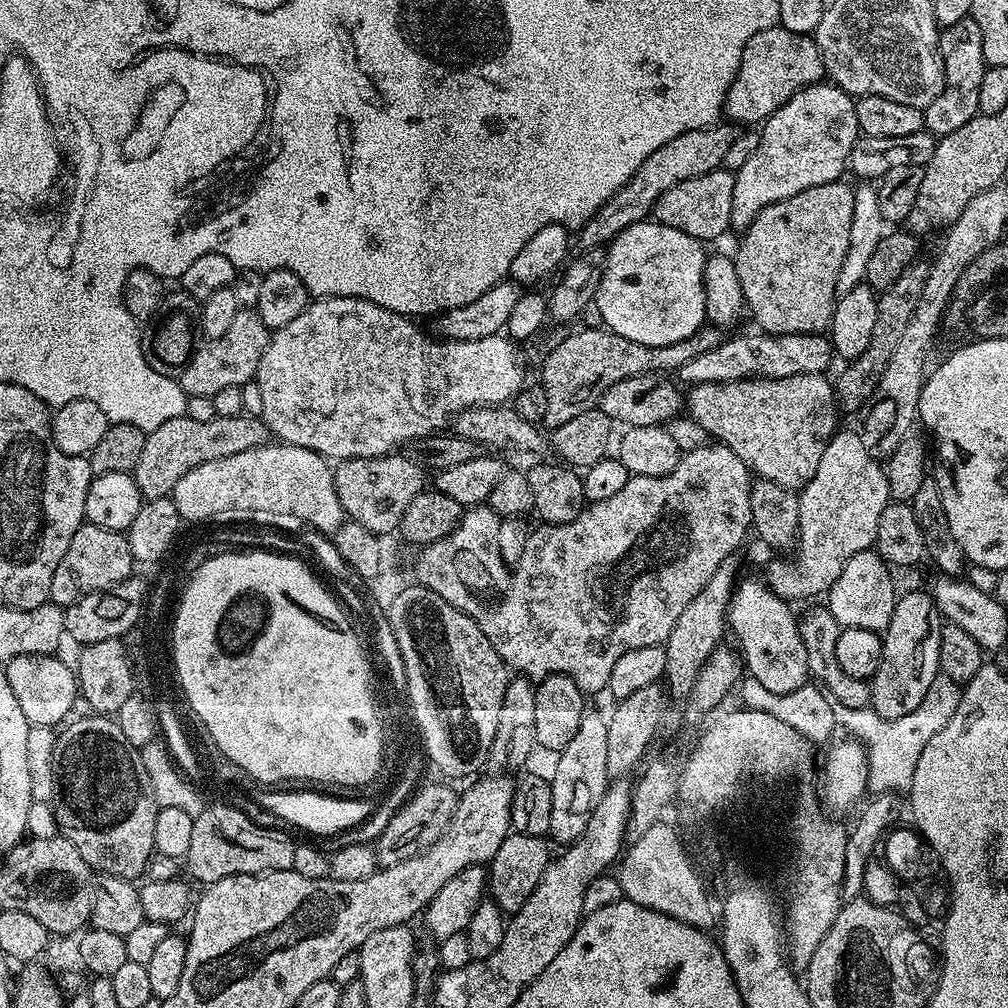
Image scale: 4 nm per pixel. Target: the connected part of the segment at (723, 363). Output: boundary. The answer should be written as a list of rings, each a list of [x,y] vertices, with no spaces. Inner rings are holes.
[[[752,330],[749,336],[732,336],[721,339],[714,350],[700,354],[691,362],[682,366],[678,376],[685,385],[693,384],[725,384],[735,380],[773,380],[774,378],[790,378],[794,374],[823,373],[824,367],[834,360],[834,353],[829,337],[824,334],[803,336],[769,336],[759,330]]]

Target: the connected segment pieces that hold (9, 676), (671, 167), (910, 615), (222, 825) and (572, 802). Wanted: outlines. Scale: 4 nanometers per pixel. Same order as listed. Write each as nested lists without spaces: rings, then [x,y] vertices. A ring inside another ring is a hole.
[[[26,654],[3,665],[6,682],[10,682],[10,690],[14,690],[14,698],[18,698],[18,706],[22,714],[26,714],[29,725],[56,726],[73,715],[72,706],[78,702],[76,673],[58,657],[56,654]]]
[[[717,122],[709,124],[707,128],[698,130],[686,130],[686,134],[678,134],[678,138],[670,138],[666,146],[658,146],[638,170],[626,182],[626,186],[619,188],[612,197],[595,212],[584,227],[579,229],[581,249],[591,250],[612,243],[622,230],[634,226],[638,222],[649,219],[653,215],[658,198],[670,186],[678,186],[678,182],[690,182],[694,178],[702,178],[702,174],[710,174],[715,168],[723,165],[726,158],[726,150],[734,143],[738,132],[731,123]]]
[[[927,591],[908,592],[897,599],[894,614],[882,633],[882,662],[892,664],[892,712],[884,712],[884,668],[879,665],[871,678],[872,707],[884,720],[900,720],[926,698],[930,682],[940,672],[940,630],[942,617]]]
[[[209,803],[194,817],[194,830],[186,857],[186,872],[189,872],[187,875],[193,881],[201,880],[201,885],[207,886],[231,876],[254,876],[262,872],[286,872],[291,869],[297,841],[291,840],[287,831],[279,827],[263,828],[246,813],[231,808],[231,803],[213,803]]]
[[[585,710],[582,722],[578,725],[578,734],[555,757],[556,769],[550,775],[554,803],[550,813],[550,830],[548,836],[560,843],[560,846],[572,844],[586,830],[586,822],[590,822],[590,814],[598,807],[598,802],[606,794],[608,771],[606,770],[606,726],[605,713]]]

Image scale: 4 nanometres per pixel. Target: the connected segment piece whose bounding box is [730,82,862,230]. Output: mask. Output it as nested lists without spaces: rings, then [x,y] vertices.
[[[811,84],[794,94],[794,98],[763,121],[754,154],[750,154],[750,159],[734,174],[734,203],[730,209],[732,228],[748,228],[763,208],[794,194],[802,194],[802,190],[810,190],[810,186],[840,180],[848,168],[852,147],[861,135],[856,100],[835,84]]]

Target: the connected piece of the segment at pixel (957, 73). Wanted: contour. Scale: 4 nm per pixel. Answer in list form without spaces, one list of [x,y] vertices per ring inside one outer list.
[[[972,16],[954,22],[954,26],[943,29],[940,34],[940,60],[944,63],[944,84],[940,93],[923,108],[924,131],[939,138],[954,134],[961,126],[966,126],[979,113],[978,89],[986,67],[982,54],[982,33],[978,22]]]

